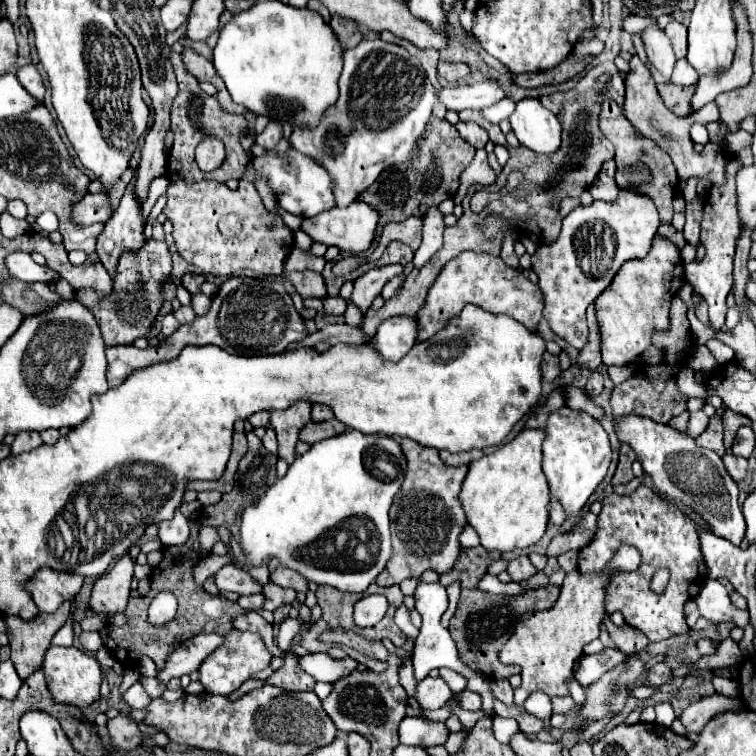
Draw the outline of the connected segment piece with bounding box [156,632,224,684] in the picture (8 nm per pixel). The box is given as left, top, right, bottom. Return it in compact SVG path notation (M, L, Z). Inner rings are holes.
M198 634L196 638L190 638L188 642L182 642L170 656L166 666L158 672L158 680L168 684L172 678L180 678L184 674L192 674L194 670L198 670L198 666L204 662L204 658L208 654L212 654L212 650L216 650L216 646L220 646L224 642L222 636L218 634Z

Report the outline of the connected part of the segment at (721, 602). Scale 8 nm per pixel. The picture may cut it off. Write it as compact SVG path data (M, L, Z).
M712 580L712 584L706 584L700 590L700 594L696 596L696 604L700 608L700 614L712 624L716 624L716 618L730 618L730 622L744 628L750 620L748 610L738 610L728 600L728 592L718 580Z

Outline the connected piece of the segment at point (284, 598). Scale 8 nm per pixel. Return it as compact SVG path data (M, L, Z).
M270 582L264 588L264 598L266 598L264 600L264 610L274 612L282 604L292 604L296 600L296 592L294 590L288 590L288 588L280 588L274 582Z

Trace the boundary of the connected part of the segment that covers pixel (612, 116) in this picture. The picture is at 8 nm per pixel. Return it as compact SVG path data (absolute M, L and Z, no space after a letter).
M610 98L604 100L604 106L600 110L600 130L604 130L606 138L614 144L616 148L616 184L622 188L630 188L634 192L646 194L654 200L658 212L660 212L660 220L662 224L670 224L674 210L672 210L672 200L674 200L674 192L678 186L678 176L676 176L676 168L670 160L670 156L658 148L658 144L654 140L644 138L642 134L634 132L634 126L626 120L624 112L620 106L616 106L616 102L612 102Z

